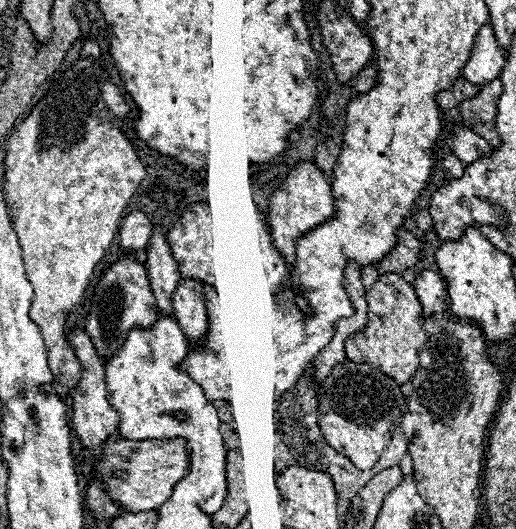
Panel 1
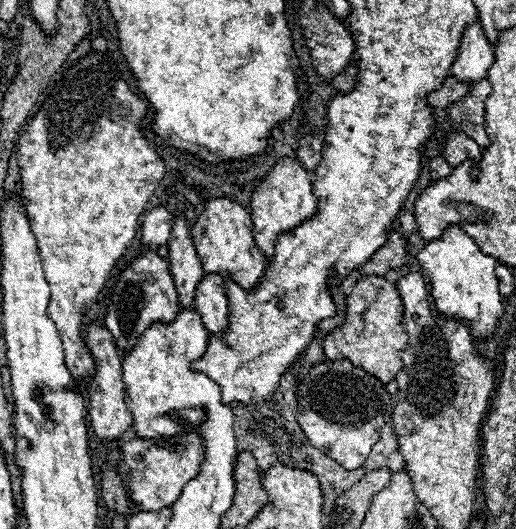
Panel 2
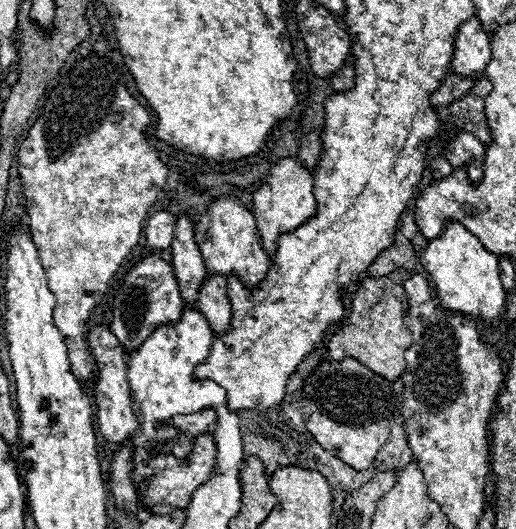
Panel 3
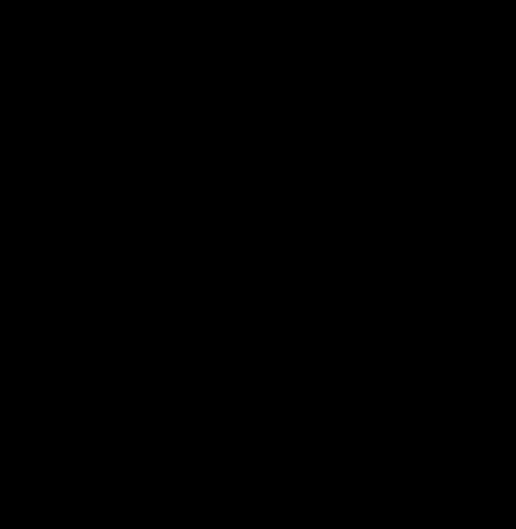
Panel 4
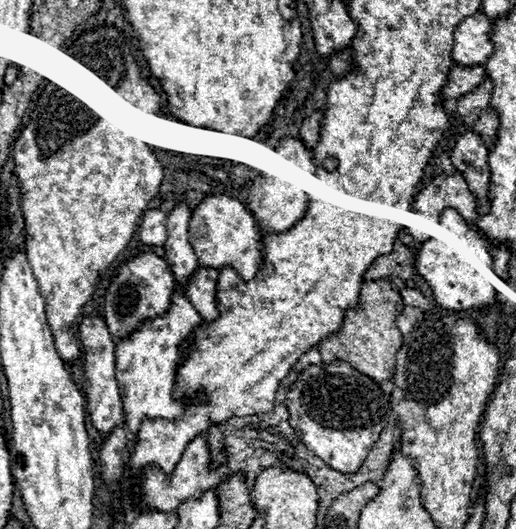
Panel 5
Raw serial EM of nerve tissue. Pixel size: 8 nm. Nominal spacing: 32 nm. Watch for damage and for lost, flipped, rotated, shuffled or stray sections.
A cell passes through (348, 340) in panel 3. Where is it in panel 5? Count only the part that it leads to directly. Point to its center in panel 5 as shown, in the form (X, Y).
(369, 341)

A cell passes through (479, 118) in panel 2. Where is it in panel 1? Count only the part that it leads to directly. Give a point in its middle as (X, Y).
(479, 114)

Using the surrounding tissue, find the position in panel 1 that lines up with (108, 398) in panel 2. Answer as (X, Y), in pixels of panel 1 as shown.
(92, 399)

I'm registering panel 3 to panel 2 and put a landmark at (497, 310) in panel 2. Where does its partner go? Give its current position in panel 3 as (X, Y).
(502, 308)

